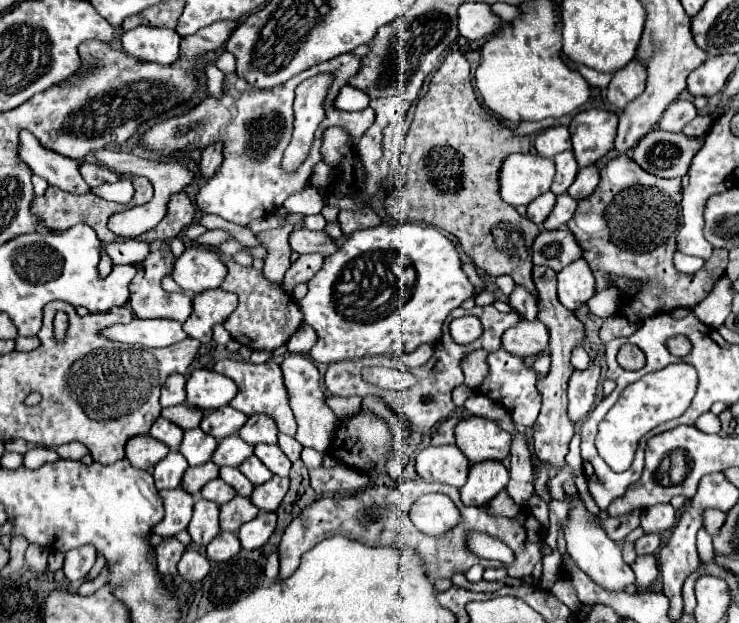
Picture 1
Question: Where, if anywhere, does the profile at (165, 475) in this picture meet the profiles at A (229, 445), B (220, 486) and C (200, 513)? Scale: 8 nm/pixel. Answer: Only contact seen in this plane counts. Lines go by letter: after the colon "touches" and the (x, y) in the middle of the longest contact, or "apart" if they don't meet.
A: apart
B: apart
C: apart

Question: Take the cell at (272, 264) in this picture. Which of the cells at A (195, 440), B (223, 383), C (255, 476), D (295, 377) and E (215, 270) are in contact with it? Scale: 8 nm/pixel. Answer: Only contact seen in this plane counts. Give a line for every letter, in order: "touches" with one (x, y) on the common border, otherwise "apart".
A: apart
B: apart
C: apart
D: apart
E: apart

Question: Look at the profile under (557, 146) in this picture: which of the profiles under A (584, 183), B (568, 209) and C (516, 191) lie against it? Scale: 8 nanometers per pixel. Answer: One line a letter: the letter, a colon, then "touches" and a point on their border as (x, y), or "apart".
A: apart
B: apart
C: touches (544, 157)

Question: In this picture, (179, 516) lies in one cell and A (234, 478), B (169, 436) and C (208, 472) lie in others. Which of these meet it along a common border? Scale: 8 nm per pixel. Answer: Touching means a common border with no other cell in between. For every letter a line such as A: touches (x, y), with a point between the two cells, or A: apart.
A: apart
B: apart
C: touches (187, 492)

